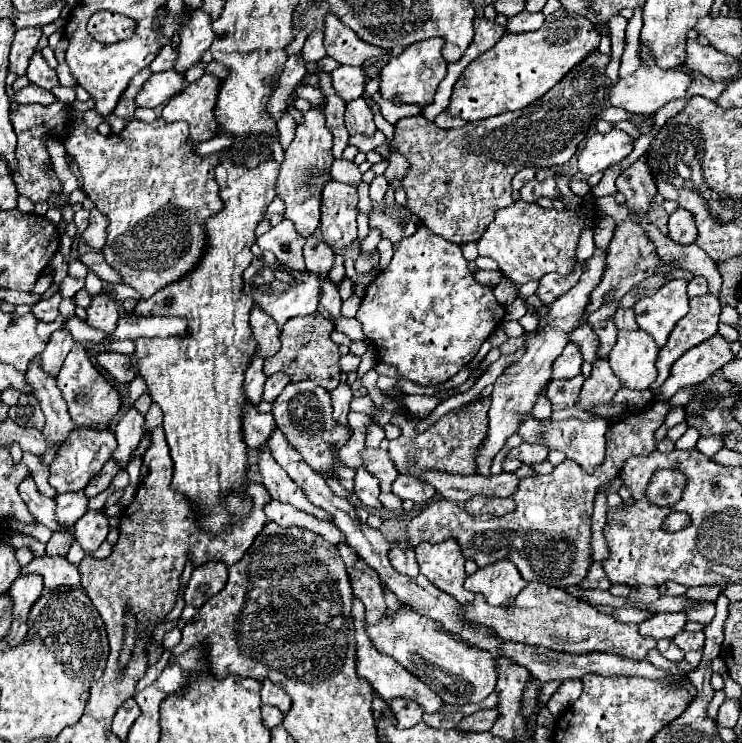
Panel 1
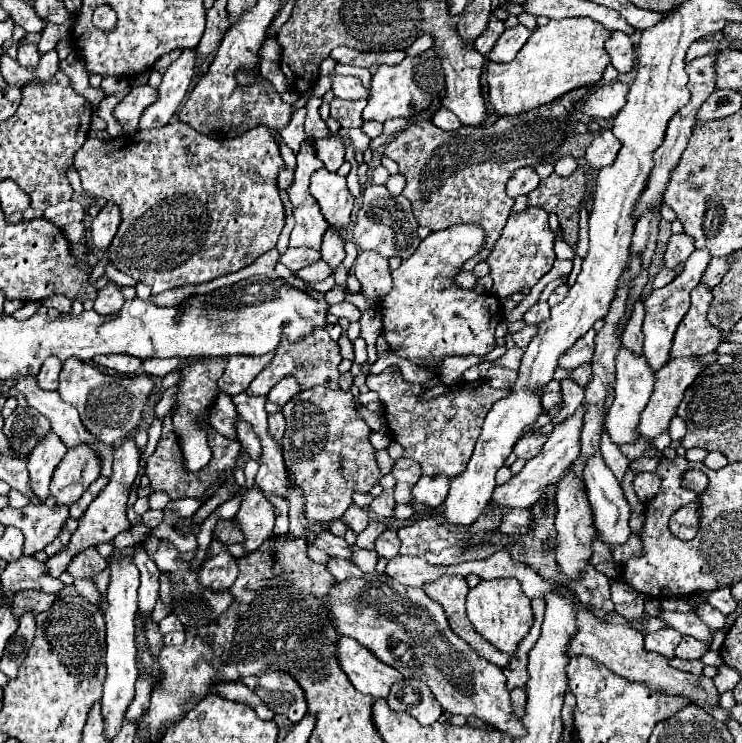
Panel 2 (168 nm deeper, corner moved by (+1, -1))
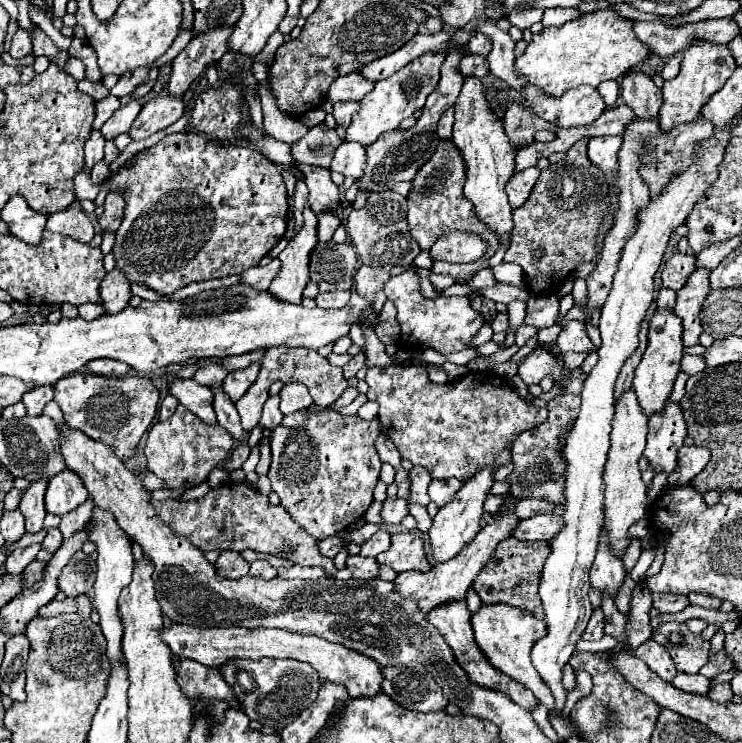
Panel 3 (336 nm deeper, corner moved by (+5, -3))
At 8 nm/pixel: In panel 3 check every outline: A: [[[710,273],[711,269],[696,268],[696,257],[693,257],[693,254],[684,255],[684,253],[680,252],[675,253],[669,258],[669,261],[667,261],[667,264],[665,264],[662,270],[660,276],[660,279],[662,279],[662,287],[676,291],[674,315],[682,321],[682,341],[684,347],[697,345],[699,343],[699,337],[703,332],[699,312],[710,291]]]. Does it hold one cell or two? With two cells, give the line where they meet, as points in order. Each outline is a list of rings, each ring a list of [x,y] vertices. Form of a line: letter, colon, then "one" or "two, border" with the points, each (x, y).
A: two, border (695, 267), (687, 280), (676, 292)

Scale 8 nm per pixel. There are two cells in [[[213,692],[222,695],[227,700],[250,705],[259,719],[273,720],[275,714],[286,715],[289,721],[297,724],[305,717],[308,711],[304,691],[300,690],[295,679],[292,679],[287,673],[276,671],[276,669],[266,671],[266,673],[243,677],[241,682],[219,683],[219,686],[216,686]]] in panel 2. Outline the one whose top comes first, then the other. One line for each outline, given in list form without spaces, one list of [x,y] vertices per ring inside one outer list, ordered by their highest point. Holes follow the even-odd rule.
[[[272,669],[266,673],[243,677],[241,682],[254,691],[271,712],[286,715],[293,724],[297,724],[307,714],[304,691],[287,673]]]
[[[243,682],[219,683],[219,686],[216,686],[213,692],[222,695],[222,697],[225,697],[227,700],[250,705],[259,719],[273,720],[275,717],[276,713],[271,712],[269,707],[263,704],[261,698],[258,697],[254,691],[248,689],[246,685],[243,685]]]

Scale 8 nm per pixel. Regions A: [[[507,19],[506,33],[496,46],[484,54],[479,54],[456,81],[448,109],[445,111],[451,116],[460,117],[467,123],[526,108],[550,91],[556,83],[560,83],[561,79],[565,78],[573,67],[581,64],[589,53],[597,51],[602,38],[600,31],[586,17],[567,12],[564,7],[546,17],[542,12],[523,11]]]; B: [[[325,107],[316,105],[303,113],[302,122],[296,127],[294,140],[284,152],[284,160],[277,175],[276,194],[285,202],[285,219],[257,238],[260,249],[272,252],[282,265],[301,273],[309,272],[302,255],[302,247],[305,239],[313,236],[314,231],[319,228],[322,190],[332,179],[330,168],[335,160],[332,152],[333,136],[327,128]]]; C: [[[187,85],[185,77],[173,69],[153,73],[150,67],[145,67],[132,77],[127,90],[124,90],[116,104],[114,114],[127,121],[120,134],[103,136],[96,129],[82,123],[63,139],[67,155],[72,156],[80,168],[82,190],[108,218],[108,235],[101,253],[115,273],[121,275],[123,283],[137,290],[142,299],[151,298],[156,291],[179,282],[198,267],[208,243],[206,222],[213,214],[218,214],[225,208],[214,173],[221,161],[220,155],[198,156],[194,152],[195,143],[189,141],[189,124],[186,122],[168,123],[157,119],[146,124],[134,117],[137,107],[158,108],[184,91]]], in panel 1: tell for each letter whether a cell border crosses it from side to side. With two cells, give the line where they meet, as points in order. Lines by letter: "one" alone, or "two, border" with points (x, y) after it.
A: two, border (545, 17), (543, 24), (538, 29), (523, 33), (506, 33)
B: two, border (285, 218), (289, 219), (295, 231), (305, 238)
C: two, border (152, 72), (134, 98), (134, 103), (137, 106)

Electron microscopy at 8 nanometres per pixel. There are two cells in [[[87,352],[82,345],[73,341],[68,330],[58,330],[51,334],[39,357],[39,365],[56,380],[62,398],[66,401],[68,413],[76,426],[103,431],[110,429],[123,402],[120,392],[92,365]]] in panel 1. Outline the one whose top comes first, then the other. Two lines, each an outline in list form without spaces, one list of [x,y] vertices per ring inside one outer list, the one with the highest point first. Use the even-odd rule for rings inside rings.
[[[58,330],[51,334],[48,344],[46,344],[42,355],[39,357],[40,368],[56,379],[67,354],[70,353],[74,344],[75,342],[68,330]]]
[[[75,343],[70,353],[67,354],[55,380],[62,398],[66,401],[68,413],[76,426],[103,431],[110,429],[112,421],[123,406],[123,402],[120,392],[92,365],[87,352],[82,345]]]

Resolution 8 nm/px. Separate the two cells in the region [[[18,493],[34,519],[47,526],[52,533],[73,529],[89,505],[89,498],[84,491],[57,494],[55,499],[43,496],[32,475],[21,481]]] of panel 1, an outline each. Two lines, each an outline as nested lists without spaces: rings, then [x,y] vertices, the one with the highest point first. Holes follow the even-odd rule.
[[[32,475],[21,481],[18,493],[35,520],[47,526],[52,533],[61,531],[55,520],[55,499],[40,494]]]
[[[76,491],[55,496],[55,520],[61,531],[70,531],[87,511],[89,498],[84,491]]]

